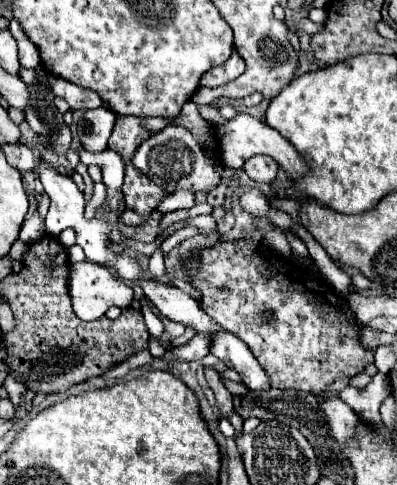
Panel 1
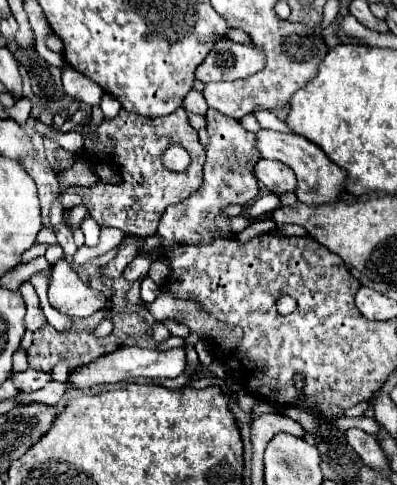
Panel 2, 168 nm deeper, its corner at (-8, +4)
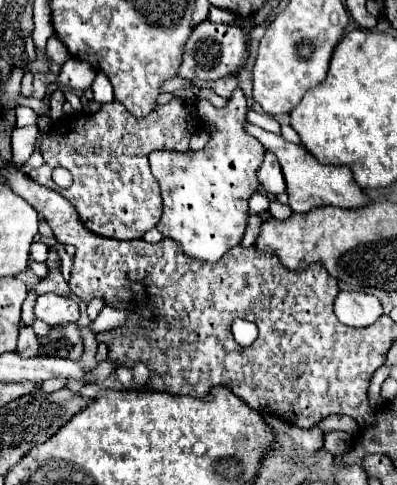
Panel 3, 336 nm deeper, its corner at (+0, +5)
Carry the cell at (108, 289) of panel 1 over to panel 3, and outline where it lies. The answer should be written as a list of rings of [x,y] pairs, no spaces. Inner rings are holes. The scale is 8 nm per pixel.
[[[46,293],[36,299],[34,315],[42,319],[46,325],[56,325],[56,323],[78,321],[80,311],[78,311],[78,303],[72,297]]]

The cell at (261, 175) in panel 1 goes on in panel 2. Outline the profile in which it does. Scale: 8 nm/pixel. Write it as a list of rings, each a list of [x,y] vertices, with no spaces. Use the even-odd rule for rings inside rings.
[[[262,158],[256,164],[254,172],[256,172],[256,178],[274,194],[284,194],[284,192],[296,190],[296,176],[286,164]]]

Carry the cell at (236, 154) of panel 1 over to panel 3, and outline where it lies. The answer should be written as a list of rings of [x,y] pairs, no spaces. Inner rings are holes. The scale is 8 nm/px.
[[[246,123],[246,131],[252,137],[256,137],[266,151],[272,151],[276,155],[276,159],[282,167],[284,179],[286,179],[286,193],[290,197],[290,207],[292,207],[294,213],[308,213],[310,209],[322,207],[322,205],[334,205],[334,207],[344,207],[344,209],[366,205],[366,195],[354,183],[348,167],[344,167],[344,165],[322,165],[306,147],[294,145],[294,143],[286,141],[282,135],[268,133],[268,131],[264,131],[256,125]]]

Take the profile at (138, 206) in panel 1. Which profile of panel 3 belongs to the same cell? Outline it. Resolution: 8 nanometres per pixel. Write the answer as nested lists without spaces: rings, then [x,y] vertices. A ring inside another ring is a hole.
[[[174,99],[144,119],[136,119],[126,111],[122,103],[108,103],[102,105],[100,111],[90,113],[90,115],[72,115],[72,119],[65,123],[60,119],[58,123],[52,125],[50,137],[46,137],[40,143],[40,151],[44,157],[44,165],[38,169],[30,171],[30,177],[50,189],[58,189],[60,195],[64,195],[78,211],[80,221],[96,235],[102,237],[112,237],[112,239],[140,239],[148,229],[156,227],[160,215],[162,215],[162,195],[160,195],[160,185],[156,183],[156,177],[150,171],[148,165],[148,155],[152,151],[176,151],[176,153],[186,153],[188,151],[188,141],[192,131],[198,131],[200,127],[200,117],[194,107],[184,105],[180,99]],[[56,167],[66,167],[74,181],[68,189],[58,187],[52,181],[52,169]]]

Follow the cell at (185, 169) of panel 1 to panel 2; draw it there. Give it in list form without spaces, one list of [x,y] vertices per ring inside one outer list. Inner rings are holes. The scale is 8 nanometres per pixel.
[[[174,144],[172,148],[168,148],[168,152],[164,152],[164,166],[170,168],[172,172],[174,170],[182,172],[182,170],[188,168],[188,164],[190,164],[190,156],[188,156],[188,152],[184,148]]]

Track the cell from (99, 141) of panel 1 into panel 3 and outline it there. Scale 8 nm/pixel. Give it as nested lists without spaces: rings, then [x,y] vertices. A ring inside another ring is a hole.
[[[98,73],[94,83],[92,83],[92,93],[94,93],[94,101],[100,105],[112,103],[114,101],[114,93],[112,93],[112,85],[110,81],[104,77],[104,73]]]

